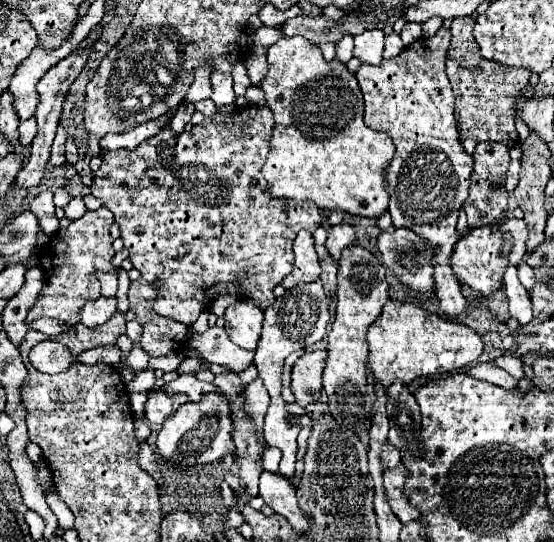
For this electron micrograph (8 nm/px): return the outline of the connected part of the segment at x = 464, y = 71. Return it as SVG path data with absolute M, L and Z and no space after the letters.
M457 17L451 25L451 45L447 51L447 75L455 93L455 117L461 133L461 143L467 153L473 153L475 145L481 141L499 141L503 145L515 147L519 135L515 129L515 99L521 89L529 83L531 71L525 67L505 67L485 59L477 51L477 41L473 39L473 17Z

